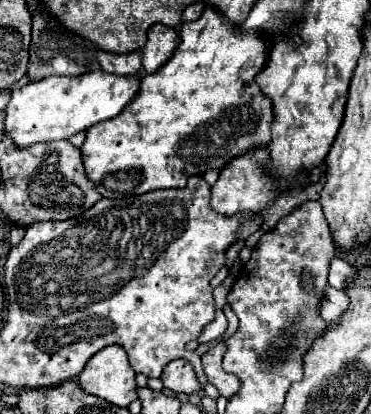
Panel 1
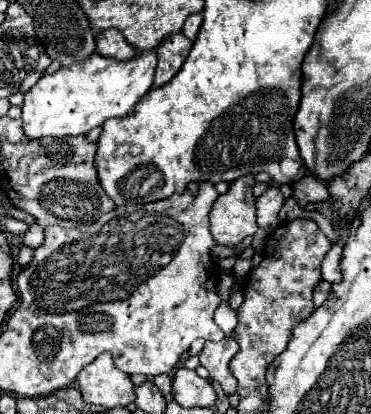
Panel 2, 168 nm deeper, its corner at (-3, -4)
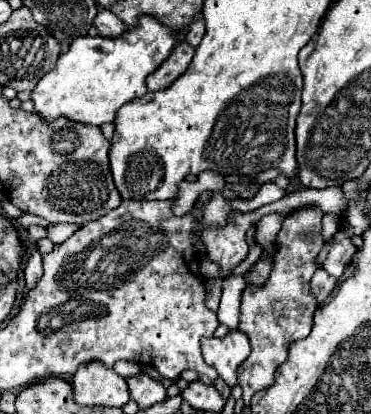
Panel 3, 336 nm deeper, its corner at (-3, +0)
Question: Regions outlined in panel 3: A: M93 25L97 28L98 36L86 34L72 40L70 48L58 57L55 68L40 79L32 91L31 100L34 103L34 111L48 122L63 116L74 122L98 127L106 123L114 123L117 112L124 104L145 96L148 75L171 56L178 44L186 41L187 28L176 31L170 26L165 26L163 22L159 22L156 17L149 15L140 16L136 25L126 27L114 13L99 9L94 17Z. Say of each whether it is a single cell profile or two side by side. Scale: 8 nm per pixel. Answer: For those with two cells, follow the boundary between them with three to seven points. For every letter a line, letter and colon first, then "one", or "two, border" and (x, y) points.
A: two, border (126, 27), (118, 35), (112, 37), (98, 35)

